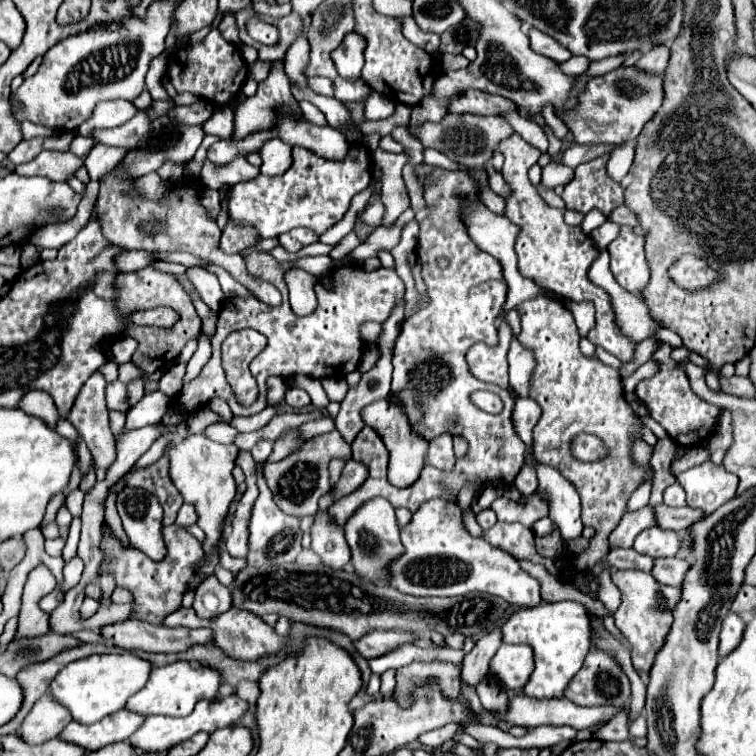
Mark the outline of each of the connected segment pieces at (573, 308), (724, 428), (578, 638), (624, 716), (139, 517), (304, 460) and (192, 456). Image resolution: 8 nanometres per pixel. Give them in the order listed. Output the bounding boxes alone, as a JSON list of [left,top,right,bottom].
[[566,302,594,338],[706,409,732,465],[502,600,590,700],[596,705,629,740],[116,488,166,560],[264,432,350,516],[170,434,238,556]]

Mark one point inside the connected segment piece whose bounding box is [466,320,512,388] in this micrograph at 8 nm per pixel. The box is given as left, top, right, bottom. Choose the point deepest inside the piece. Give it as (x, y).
(488, 363)

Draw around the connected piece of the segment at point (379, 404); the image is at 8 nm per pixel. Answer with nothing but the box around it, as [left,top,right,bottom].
[362,396,428,488]

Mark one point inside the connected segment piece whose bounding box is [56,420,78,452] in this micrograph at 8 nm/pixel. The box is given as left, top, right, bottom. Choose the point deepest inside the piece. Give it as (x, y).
(65, 428)

